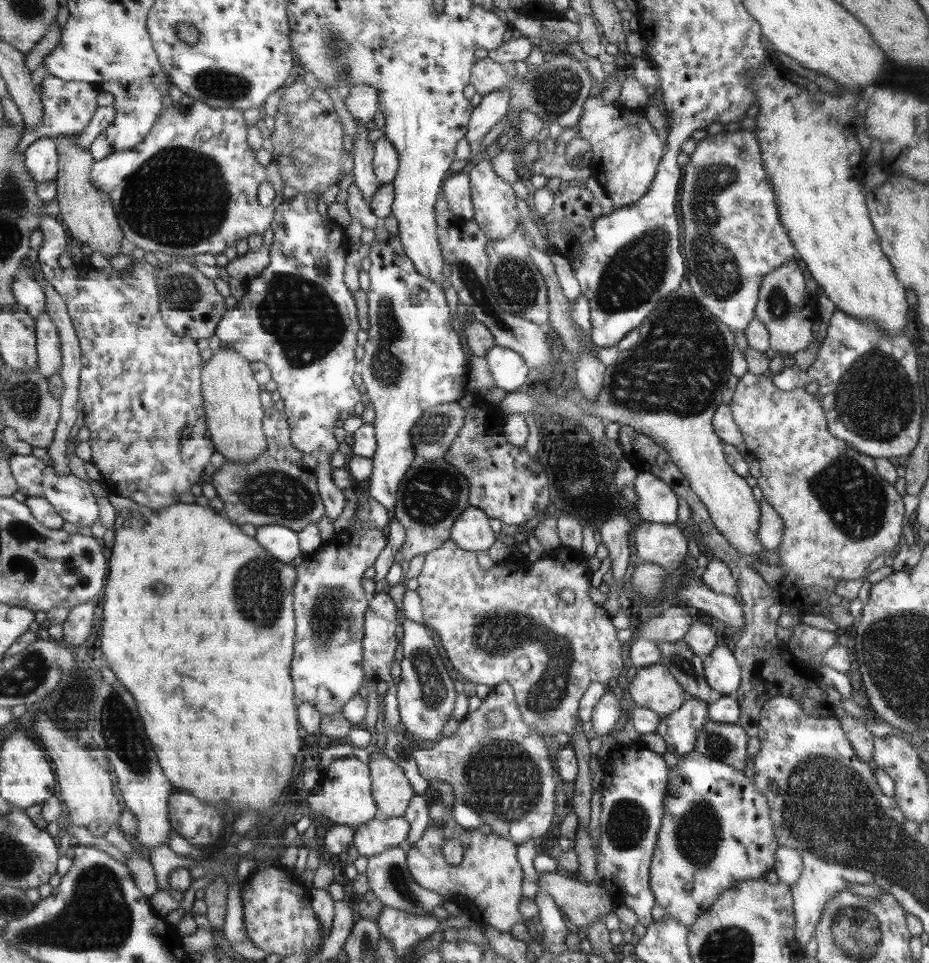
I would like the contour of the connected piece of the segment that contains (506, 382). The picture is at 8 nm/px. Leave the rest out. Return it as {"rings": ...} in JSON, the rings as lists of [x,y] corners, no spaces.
{"rings":[[[494,345],[485,358],[496,387],[512,392],[527,380],[529,369],[518,352]]]}

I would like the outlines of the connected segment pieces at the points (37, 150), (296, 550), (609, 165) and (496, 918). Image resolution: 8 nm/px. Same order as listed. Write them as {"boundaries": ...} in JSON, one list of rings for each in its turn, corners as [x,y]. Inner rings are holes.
{"boundaries":[[[[41,138],[27,150],[27,164],[36,181],[48,182],[60,180],[59,140]]],[[[280,525],[257,527],[255,538],[264,550],[268,550],[280,562],[296,563],[300,560],[301,550],[298,532]]],[[[602,95],[590,96],[585,102],[578,128],[578,136],[587,140],[593,150],[587,167],[612,200],[615,209],[632,205],[650,192],[656,169],[668,150],[646,120],[644,109],[610,105],[602,99]]],[[[432,800],[429,805],[430,824],[426,828],[426,832],[422,834],[422,838],[418,842],[414,842],[413,848],[407,853],[407,868],[410,870],[414,880],[418,886],[426,890],[436,892],[443,896],[446,901],[458,904],[460,908],[464,908],[466,912],[470,912],[470,916],[474,918],[474,922],[483,925],[490,925],[505,933],[510,933],[514,924],[521,922],[526,924],[526,918],[522,922],[518,904],[522,900],[522,868],[516,860],[516,844],[511,839],[503,836],[489,833],[483,834],[479,829],[466,830],[460,826],[455,820],[453,808],[449,809],[441,800]],[[456,839],[460,841],[464,848],[464,859],[457,866],[451,866],[446,862],[442,853],[442,846],[446,841]]]]}

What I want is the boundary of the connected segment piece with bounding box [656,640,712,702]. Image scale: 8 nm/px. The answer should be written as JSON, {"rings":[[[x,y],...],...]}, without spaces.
{"rings":[[[684,640],[656,642],[656,645],[660,649],[660,662],[668,667],[688,696],[706,702],[712,694],[712,689],[706,681],[703,658],[696,656]]]}

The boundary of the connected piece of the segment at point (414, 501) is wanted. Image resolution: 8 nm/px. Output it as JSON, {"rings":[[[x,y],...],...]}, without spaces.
{"rings":[[[415,457],[407,476],[400,481],[398,496],[394,516],[406,528],[406,541],[394,560],[405,567],[414,556],[432,552],[451,538],[455,521],[470,506],[470,481],[444,458],[428,461]]]}

